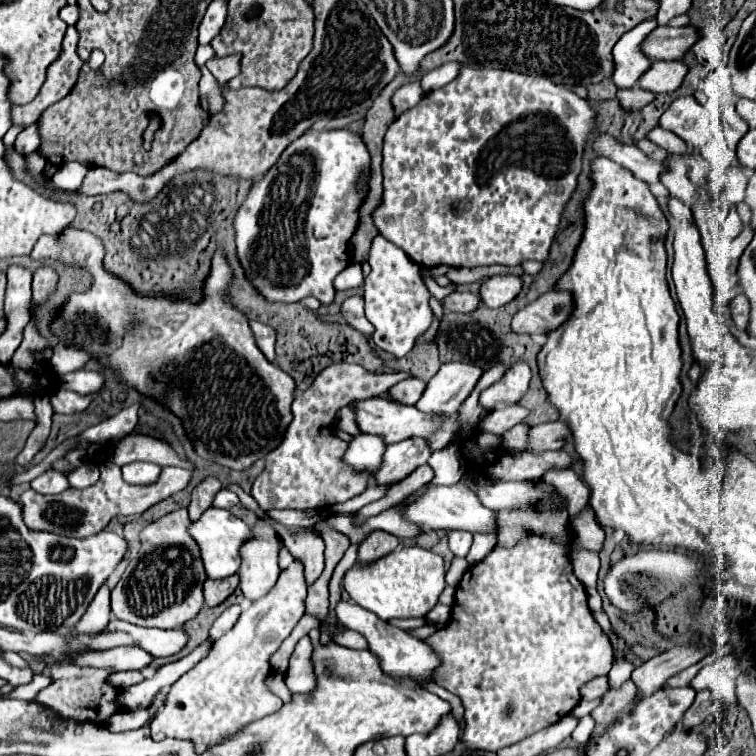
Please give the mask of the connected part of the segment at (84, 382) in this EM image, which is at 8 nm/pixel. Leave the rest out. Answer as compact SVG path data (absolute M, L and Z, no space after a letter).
M77 370L60 377L60 388L73 390L82 395L96 392L104 384L104 374L98 370Z

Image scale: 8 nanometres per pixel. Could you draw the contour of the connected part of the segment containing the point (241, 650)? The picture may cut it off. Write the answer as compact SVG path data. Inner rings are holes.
M296 560L288 570L282 570L278 576L276 586L258 602L252 602L238 618L238 622L210 648L208 656L204 656L192 670L188 670L184 676L180 676L166 698L166 704L158 710L158 714L150 722L152 740L164 740L164 738L178 738L178 740L190 740L194 742L194 748L198 754L204 750L232 738L238 734L244 726L250 722L256 722L260 718L266 718L268 714L274 714L284 704L276 694L270 692L266 686L266 678L272 672L270 656L280 648L284 638L290 636L292 628L298 624L298 620L304 614L304 600L306 600L306 580L304 580L304 568Z

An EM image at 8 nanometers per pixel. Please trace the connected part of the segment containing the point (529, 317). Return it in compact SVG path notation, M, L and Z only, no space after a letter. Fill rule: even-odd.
M550 290L514 314L512 330L516 334L548 334L552 328L562 326L572 310L574 298L570 292Z

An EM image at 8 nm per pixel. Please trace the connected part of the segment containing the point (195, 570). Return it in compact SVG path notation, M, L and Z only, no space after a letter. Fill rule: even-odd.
M180 508L142 530L142 546L136 558L130 560L110 596L110 608L118 620L144 628L174 630L182 628L184 622L190 622L202 610L202 586L208 576L204 574L200 548L188 534L188 526L188 512L186 508Z

